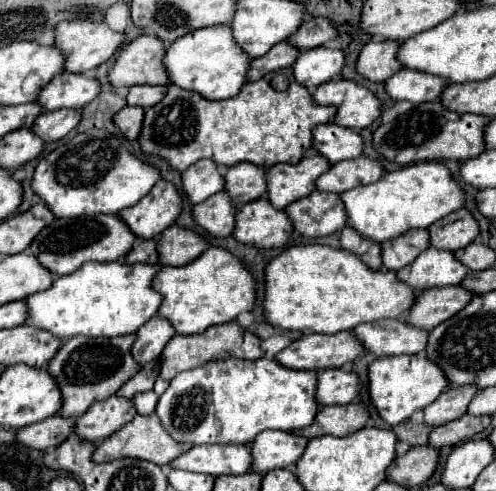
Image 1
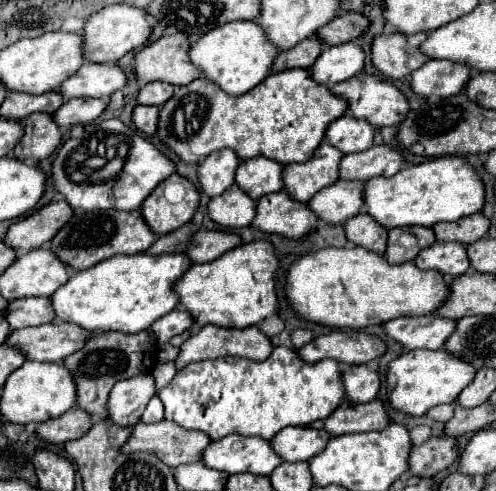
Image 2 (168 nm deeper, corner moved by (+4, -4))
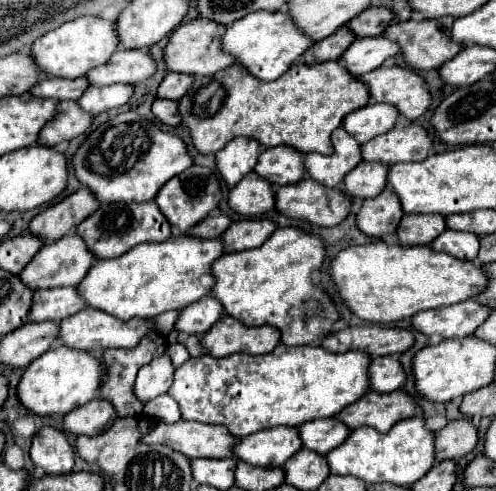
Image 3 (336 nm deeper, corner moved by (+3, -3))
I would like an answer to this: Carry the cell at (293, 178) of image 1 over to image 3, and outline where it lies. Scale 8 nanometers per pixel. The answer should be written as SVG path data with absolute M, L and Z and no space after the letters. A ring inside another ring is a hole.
M343 127L333 133L333 147L333 155L305 155L307 175L325 187L339 187L343 177L361 161L361 145Z

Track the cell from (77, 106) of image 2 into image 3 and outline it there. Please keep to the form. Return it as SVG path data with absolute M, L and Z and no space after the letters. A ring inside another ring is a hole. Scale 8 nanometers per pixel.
M115 83L111 87L89 87L79 99L79 105L89 113L99 115L107 109L125 105L131 99L133 89L135 85L123 85L123 83Z

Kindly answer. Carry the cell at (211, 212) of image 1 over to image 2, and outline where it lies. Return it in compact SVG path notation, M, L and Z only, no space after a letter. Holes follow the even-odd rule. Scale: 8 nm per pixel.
M232 184L224 194L212 198L208 204L210 220L228 230L248 226L254 218L254 210L256 202L250 200L250 196L246 196L236 184Z

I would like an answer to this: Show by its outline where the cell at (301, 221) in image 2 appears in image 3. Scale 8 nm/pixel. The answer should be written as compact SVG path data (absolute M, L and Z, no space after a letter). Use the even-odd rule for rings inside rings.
M311 177L295 183L295 185L283 185L277 189L277 203L275 207L289 215L289 217L295 217L295 219L303 219L303 221L309 221L311 225L317 225L317 227L335 227L339 225L349 213L351 213L351 205L353 205L353 199L341 191L339 187L321 187L321 183L315 183Z

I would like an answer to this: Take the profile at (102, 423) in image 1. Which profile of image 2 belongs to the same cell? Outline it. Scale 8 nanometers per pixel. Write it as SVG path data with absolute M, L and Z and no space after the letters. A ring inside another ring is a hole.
M150 372L114 384L110 400L106 404L108 420L112 420L118 426L134 426L136 422L140 422L140 416L152 396L154 376Z

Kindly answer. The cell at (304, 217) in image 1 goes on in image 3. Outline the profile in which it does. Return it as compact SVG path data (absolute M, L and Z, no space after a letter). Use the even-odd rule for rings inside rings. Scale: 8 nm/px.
M361 161L343 179L341 189L355 199L377 197L387 187L387 171L389 171L389 167L383 167L383 163Z

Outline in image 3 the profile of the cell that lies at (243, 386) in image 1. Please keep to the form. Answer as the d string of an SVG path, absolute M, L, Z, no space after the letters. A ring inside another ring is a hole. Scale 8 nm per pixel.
M279 343L271 353L259 357L237 353L223 359L215 359L209 355L189 359L183 367L175 369L175 381L169 389L169 395L181 405L183 419L219 423L225 425L235 437L247 437L251 433L277 425L299 427L319 417L337 415L347 405L361 399L363 393L369 391L369 365L371 357L367 357L365 351L331 353L321 345L285 347L283 343Z

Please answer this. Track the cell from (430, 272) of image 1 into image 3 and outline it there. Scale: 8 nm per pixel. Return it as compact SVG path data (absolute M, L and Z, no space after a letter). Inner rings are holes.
M443 231L433 243L431 247L435 251L445 251L457 259L477 259L479 253L479 237L475 233L469 231Z

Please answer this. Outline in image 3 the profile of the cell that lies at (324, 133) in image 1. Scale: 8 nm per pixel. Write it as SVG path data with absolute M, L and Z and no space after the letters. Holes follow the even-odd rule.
M369 103L343 119L343 127L363 145L373 137L393 129L399 111L387 103Z

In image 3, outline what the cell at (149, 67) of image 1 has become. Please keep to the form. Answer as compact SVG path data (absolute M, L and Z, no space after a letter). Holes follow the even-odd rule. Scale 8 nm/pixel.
M193 19L189 23L183 23L175 33L171 35L169 45L165 47L165 61L169 71L175 73L189 73L189 75L213 75L225 67L229 67L235 59L223 51L221 37L227 27L219 27L219 23L211 23L207 19Z

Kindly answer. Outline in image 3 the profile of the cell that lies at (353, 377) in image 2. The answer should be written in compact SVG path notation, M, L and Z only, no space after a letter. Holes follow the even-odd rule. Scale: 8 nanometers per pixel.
M373 357L371 361L371 389L377 393L391 393L401 389L407 381L407 373L397 357Z

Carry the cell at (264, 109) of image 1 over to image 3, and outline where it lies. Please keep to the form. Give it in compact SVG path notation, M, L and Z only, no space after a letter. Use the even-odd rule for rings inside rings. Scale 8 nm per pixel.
M327 61L319 65L307 65L307 63L295 63L285 75L281 75L275 81L261 81L253 75L247 75L239 67L239 63L233 63L231 67L209 75L209 77L195 77L195 83L185 93L185 97L179 99L179 113L183 117L183 125L189 127L191 139L195 147L207 155L221 151L231 139L235 137L251 137L257 139L265 147L277 147L277 145L291 145L299 149L301 153L323 153L331 155L331 133L341 125L341 119L349 115L351 111L361 109L367 105L371 95L367 95L367 89L359 83L359 77L351 75L339 61Z

